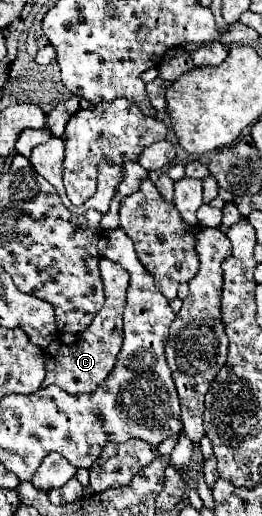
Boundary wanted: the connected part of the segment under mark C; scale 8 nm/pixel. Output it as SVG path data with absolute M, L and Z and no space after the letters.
M100 260L102 282L106 290L106 302L102 310L94 316L92 324L82 334L62 334L44 350L46 362L46 378L42 388L56 384L70 394L92 392L96 386L112 372L116 356L122 348L122 310L126 304L126 288L128 288L128 272L122 266L116 266L112 260Z

